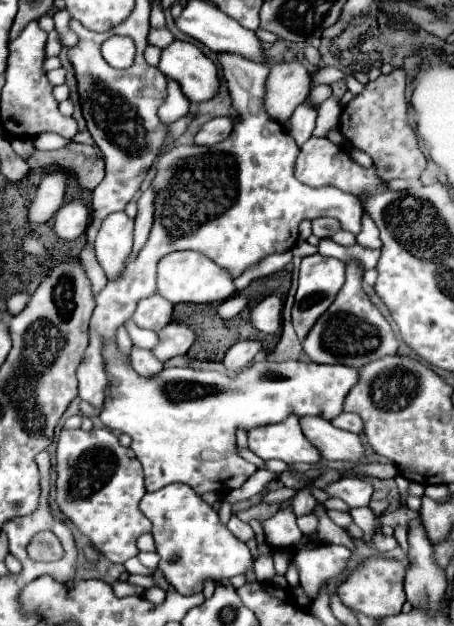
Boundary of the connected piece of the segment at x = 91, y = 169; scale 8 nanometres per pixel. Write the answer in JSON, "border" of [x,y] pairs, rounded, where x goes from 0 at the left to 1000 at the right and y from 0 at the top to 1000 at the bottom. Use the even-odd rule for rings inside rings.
{"border":[[[156,227],[150,240],[93,243],[75,240],[70,249],[57,252],[66,268],[141,268],[163,272],[172,294],[181,300],[207,304],[229,284],[229,256],[214,246],[207,233]]]}

